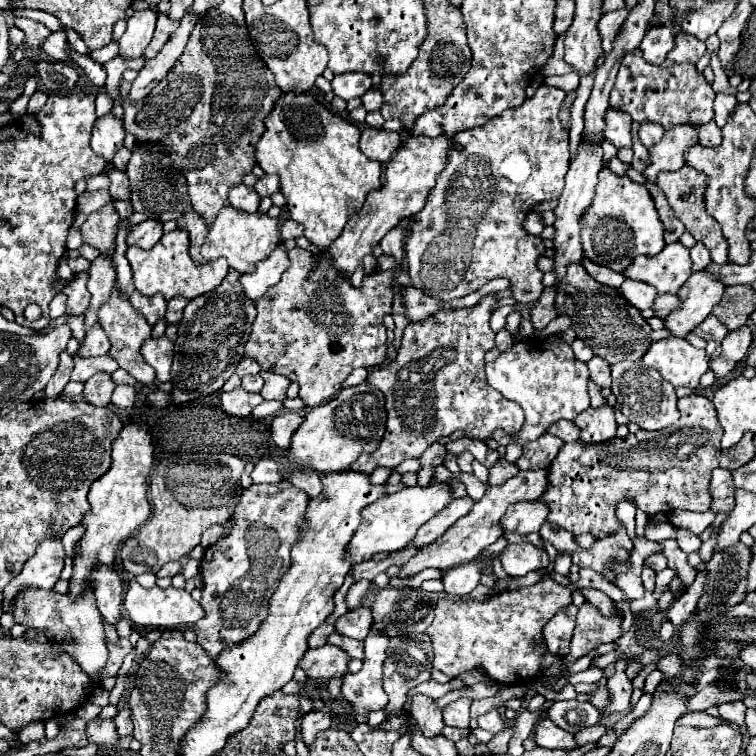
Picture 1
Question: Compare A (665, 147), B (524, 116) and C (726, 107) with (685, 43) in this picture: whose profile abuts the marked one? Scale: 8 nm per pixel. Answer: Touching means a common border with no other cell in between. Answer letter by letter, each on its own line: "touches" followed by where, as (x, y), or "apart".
A: apart
B: apart
C: apart

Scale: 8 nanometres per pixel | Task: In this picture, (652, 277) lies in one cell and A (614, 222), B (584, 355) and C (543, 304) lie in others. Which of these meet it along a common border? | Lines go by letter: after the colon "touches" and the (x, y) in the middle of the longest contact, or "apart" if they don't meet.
A: touches (643, 254)
B: apart
C: apart

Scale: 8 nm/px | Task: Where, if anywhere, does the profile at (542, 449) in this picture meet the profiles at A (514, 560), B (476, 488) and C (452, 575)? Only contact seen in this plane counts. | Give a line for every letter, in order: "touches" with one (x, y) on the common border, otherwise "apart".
A: apart
B: apart
C: apart

